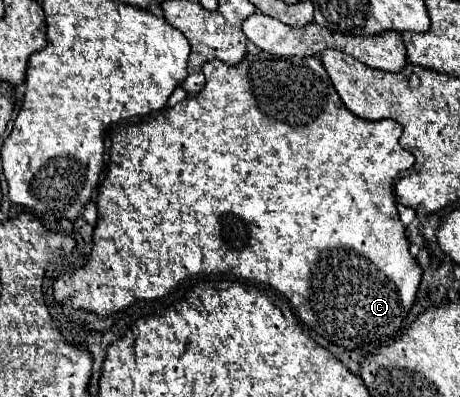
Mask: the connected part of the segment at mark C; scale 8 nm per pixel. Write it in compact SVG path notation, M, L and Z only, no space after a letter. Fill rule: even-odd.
M259 51L255 55L247 53L247 57L235 67L225 65L217 59L209 61L203 65L203 73L207 85L201 93L187 97L171 109L161 109L157 117L141 119L135 123L121 123L111 129L109 167L97 197L99 221L93 233L93 253L89 255L89 263L83 269L75 271L73 275L61 275L57 279L57 293L69 295L69 299L61 305L70 310L93 313L97 317L111 317L113 313L133 305L137 297L167 297L193 275L223 273L227 277L247 281L253 279L277 289L291 301L301 323L333 345L339 345L343 349L377 349L389 345L399 335L401 325L415 303L415 295L421 283L421 267L409 253L409 241L405 235L405 227L401 227L393 193L395 181L401 171L413 167L415 163L415 157L399 145L399 137L403 133L401 125L391 119L365 121L353 115L339 99L327 71L317 57L281 59Z

